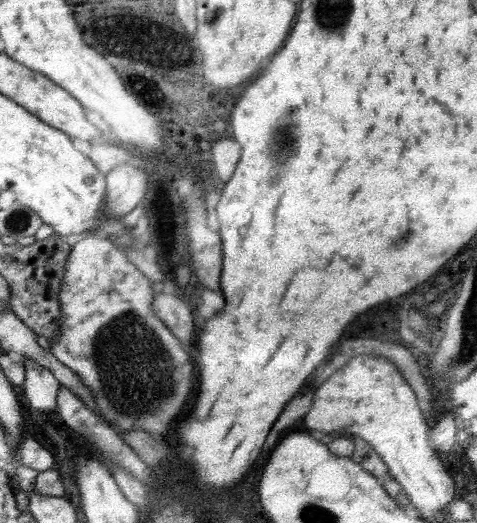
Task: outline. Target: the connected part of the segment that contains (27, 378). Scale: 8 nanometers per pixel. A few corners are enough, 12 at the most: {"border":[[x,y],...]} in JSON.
{"border":[[27,357],[21,387],[24,403],[53,414],[60,382]]}

